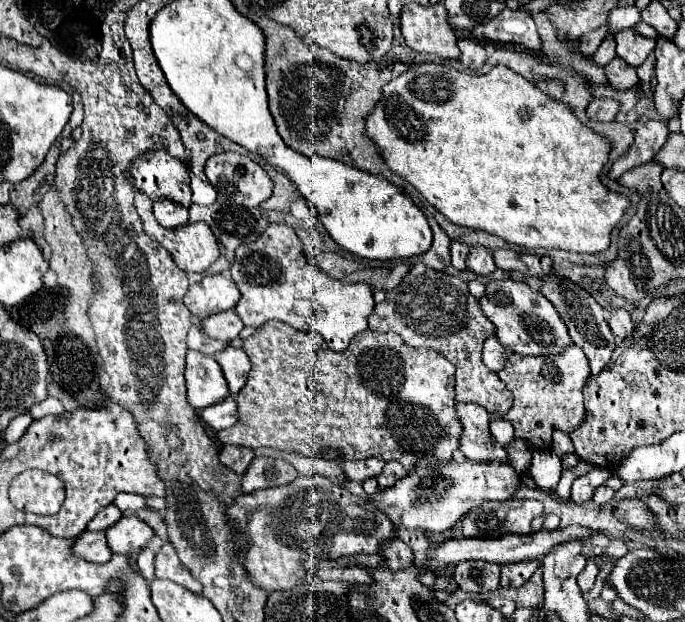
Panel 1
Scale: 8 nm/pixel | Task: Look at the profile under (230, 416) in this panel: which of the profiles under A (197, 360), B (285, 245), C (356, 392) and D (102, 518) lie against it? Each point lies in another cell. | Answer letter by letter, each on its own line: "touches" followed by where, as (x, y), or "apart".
A: touches (215, 404)
B: apart
C: touches (237, 416)
D: apart

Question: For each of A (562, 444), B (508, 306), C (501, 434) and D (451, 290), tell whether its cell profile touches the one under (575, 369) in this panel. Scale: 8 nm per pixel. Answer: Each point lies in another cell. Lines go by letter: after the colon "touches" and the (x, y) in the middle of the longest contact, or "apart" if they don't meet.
A: touches (553, 431)
B: touches (542, 355)
C: touches (510, 423)
D: touches (509, 390)

